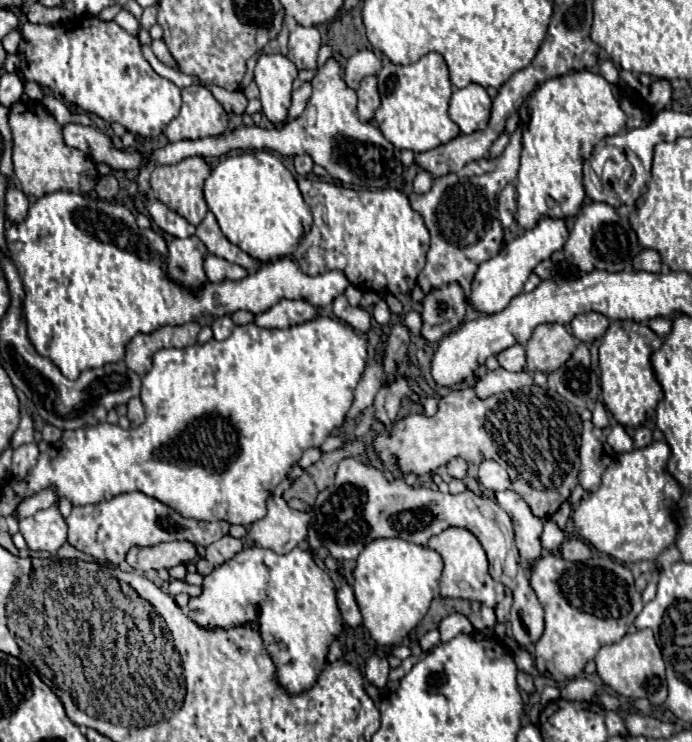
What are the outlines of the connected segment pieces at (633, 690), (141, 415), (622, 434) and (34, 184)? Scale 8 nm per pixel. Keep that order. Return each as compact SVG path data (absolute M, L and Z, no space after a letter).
M636 630L634 634L626 634L620 642L604 646L594 660L598 666L598 676L614 692L632 700L648 698L650 702L654 702L654 706L664 704L664 700L668 698L666 666L652 630Z
M140 397L132 398L128 402L128 418L130 418L132 427L137 427L144 423L146 415Z
M618 424L610 430L608 434L608 444L610 448L616 452L616 454L622 454L622 452L630 452L632 450L632 438L626 434L626 430Z
M16 102L10 108L10 128L14 136L14 176L28 196L44 196L56 190L90 194L98 182L98 172L90 156L68 148L60 134L60 124L40 102Z

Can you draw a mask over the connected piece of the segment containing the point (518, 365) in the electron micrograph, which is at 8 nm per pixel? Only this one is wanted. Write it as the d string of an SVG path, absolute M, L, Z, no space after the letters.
M514 344L510 348L506 348L504 352L498 354L498 362L502 368L506 370L512 370L512 372L518 372L518 370L524 370L526 366L526 350L522 344Z

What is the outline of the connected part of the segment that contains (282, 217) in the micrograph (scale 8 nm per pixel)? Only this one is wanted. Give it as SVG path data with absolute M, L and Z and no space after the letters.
M266 150L222 158L204 182L204 198L224 236L260 262L290 256L304 232L302 220L313 220L294 176L286 170L278 156Z

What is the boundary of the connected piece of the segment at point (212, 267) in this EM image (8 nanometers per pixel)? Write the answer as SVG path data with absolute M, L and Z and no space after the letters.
M214 254L204 256L204 272L208 276L208 282L214 282L214 284L222 280L242 280L248 276L248 272L242 266L232 264Z

